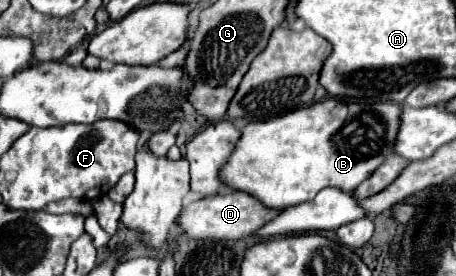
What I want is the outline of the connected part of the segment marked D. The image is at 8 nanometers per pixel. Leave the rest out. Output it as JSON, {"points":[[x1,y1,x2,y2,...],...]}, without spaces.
{"points":[[230,192,230,194,216,194,216,196,206,196,202,200,192,202,190,206,184,208,182,216,178,218,180,228,184,234,190,238,214,238,214,240,238,240,254,234,260,230,268,220,276,218,278,210,264,206,258,198,246,194,246,192]]}

